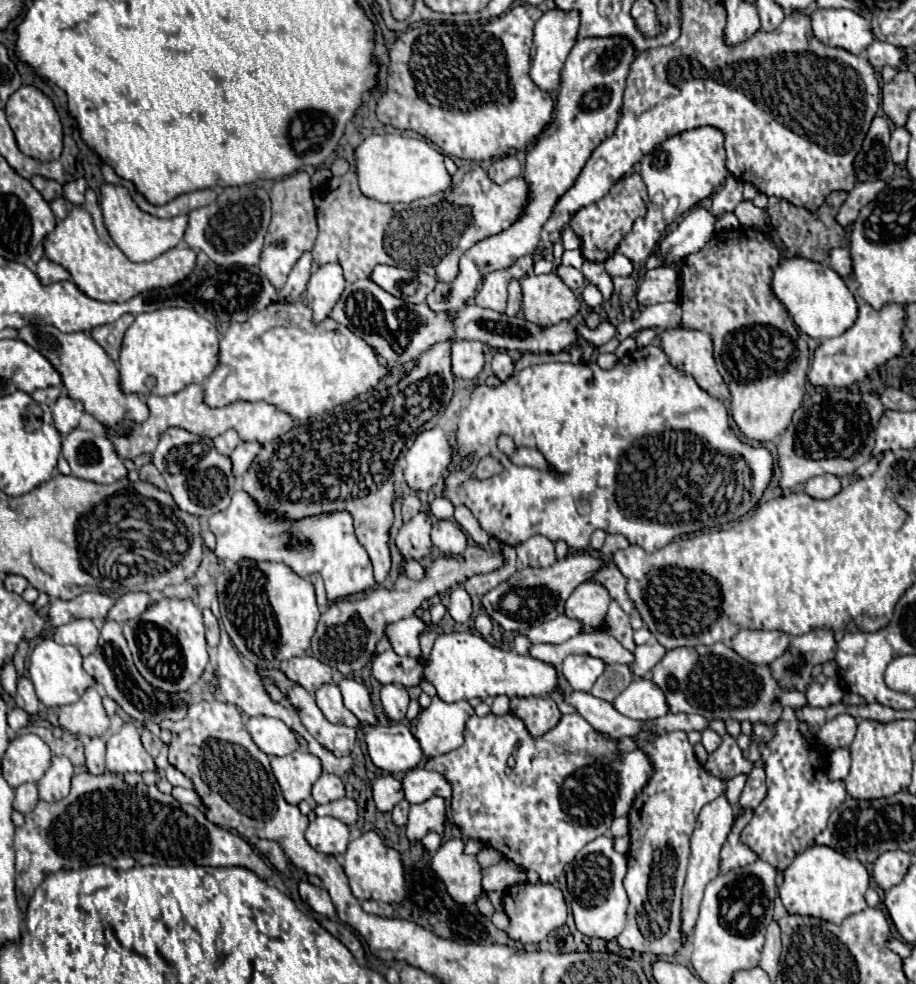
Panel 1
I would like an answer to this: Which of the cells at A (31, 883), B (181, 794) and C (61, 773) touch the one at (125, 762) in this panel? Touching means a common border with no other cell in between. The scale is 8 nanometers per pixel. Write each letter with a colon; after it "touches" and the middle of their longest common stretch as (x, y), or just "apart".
A: touches (114, 773)
B: apart
C: apart

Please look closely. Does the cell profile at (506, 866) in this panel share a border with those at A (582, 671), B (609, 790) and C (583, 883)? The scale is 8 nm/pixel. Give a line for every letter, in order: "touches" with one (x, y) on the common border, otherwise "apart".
A: apart
B: touches (516, 863)
C: apart

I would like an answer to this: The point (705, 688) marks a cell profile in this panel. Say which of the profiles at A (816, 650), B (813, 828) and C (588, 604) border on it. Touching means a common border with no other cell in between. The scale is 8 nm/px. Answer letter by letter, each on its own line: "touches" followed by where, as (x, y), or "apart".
A: touches (781, 685)
B: touches (781, 713)
C: apart

